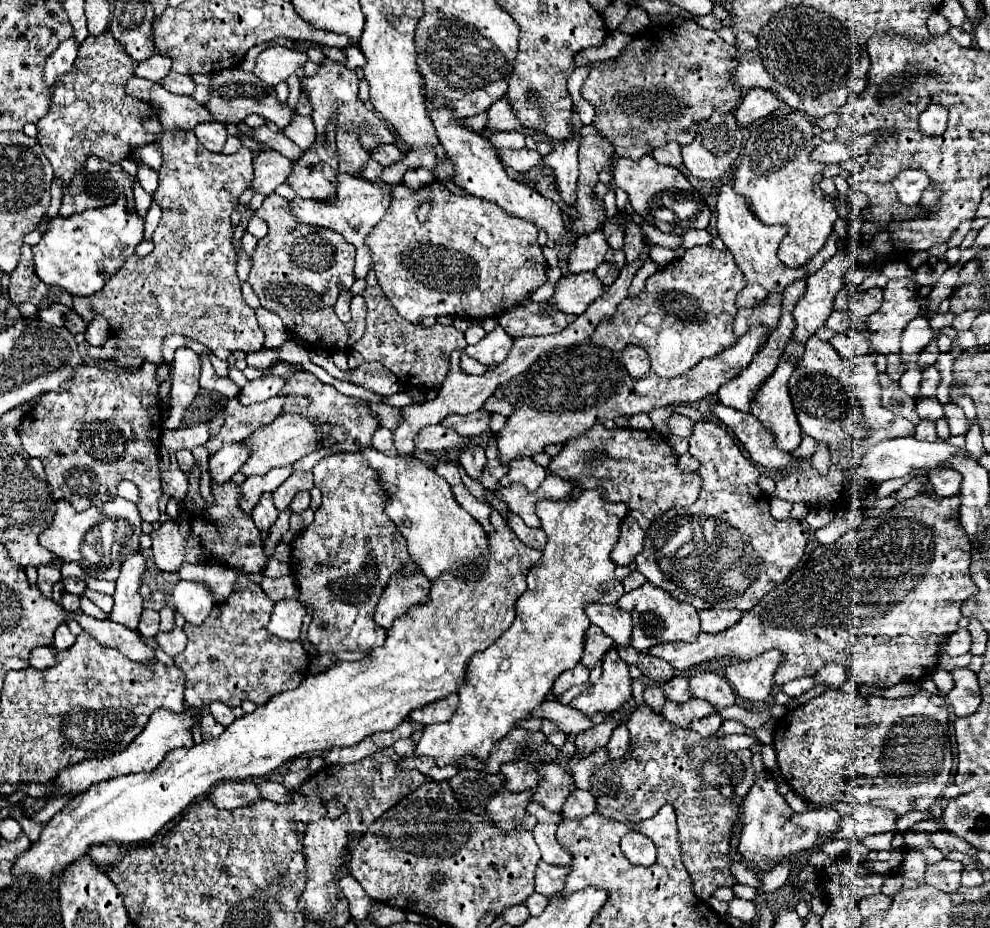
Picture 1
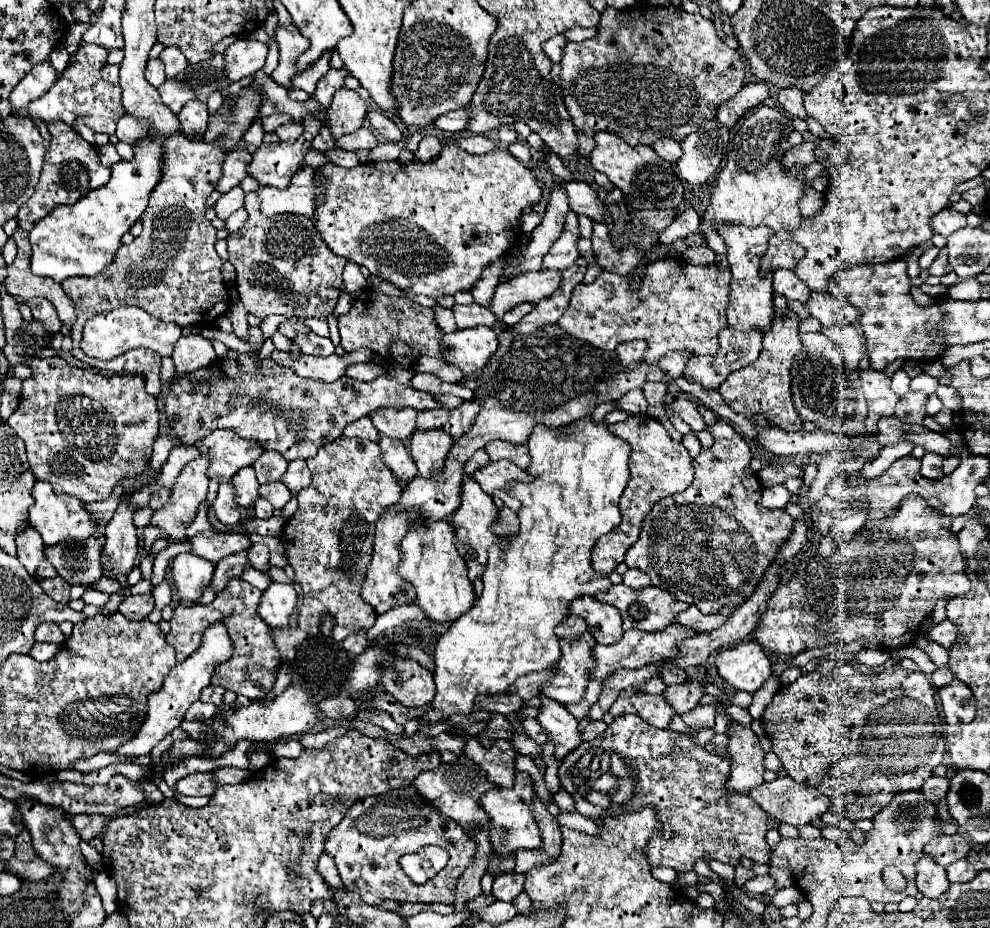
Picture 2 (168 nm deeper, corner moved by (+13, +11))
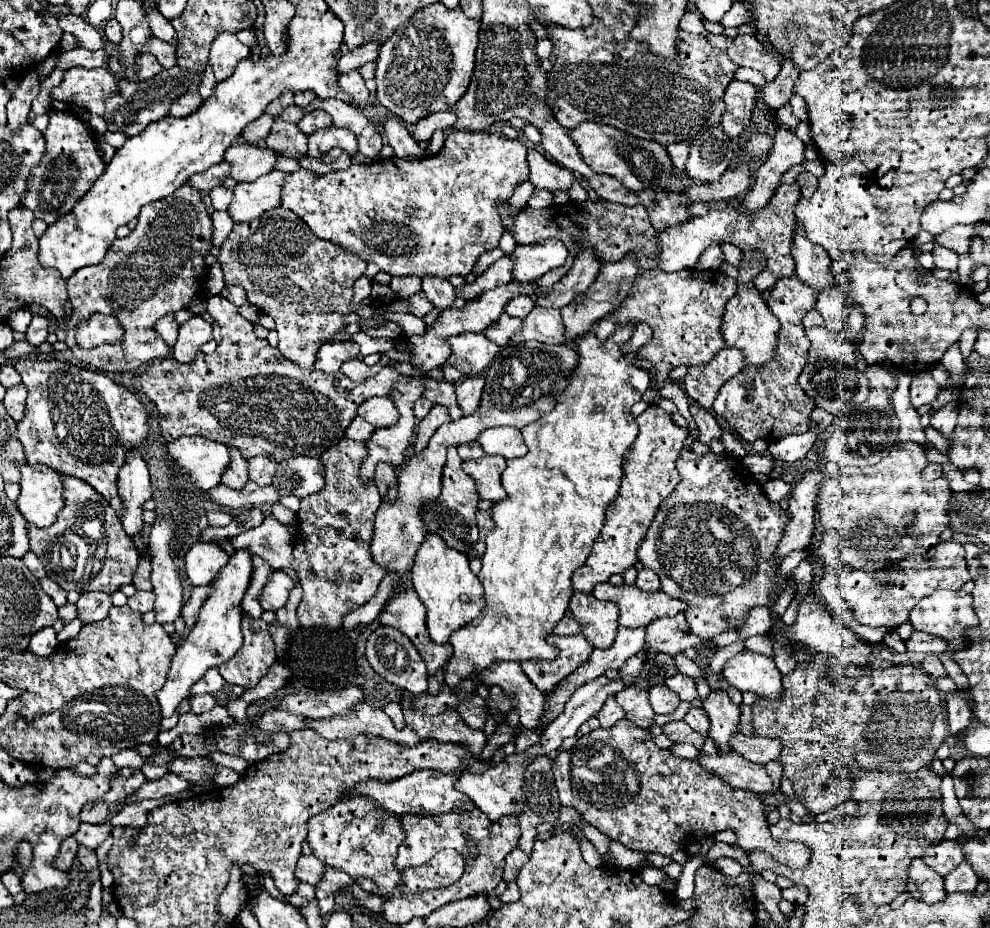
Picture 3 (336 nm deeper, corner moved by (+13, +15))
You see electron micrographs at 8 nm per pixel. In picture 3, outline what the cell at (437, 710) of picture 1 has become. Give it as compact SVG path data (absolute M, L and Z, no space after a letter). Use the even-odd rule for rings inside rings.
M378 625L374 631L370 631L366 639L366 659L378 675L382 675L388 683L408 691L410 695L422 695L428 689L428 673L424 659L420 657L412 641L404 637L398 629L392 629L388 625Z

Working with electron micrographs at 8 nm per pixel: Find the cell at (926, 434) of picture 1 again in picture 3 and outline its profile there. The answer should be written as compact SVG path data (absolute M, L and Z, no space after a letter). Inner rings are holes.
M930 371L916 373L912 377L912 387L910 387L910 397L914 407L920 407L922 403L932 403L936 399L936 383L930 375Z

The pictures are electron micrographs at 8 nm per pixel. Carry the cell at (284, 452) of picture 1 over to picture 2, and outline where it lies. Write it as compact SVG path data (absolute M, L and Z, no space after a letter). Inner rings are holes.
M216 429L202 441L198 449L210 455L208 477L216 477L220 483L230 481L244 465L252 465L266 449L256 441L240 439L230 429Z

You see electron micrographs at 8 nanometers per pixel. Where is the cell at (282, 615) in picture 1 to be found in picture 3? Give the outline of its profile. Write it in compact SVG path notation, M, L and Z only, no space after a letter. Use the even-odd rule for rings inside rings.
M274 571L272 577L268 577L268 585L264 585L262 595L260 595L262 609L276 611L276 609L284 607L292 587L294 587L292 577L288 577L284 571Z

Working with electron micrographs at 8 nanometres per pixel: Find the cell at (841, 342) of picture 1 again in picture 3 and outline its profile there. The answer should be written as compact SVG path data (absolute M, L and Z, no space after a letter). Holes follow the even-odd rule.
M796 223L794 233L794 245L792 245L792 257L796 261L796 275L816 291L832 285L834 275L830 273L830 257L820 249L820 245L810 243L808 237L804 237L804 227Z

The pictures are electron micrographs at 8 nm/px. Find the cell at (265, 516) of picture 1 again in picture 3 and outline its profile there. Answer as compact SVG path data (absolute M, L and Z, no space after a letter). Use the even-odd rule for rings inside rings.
M230 447L230 455L232 455L232 463L228 465L222 483L232 487L232 489L242 489L248 481L248 469L246 469L246 459L240 455L240 451L236 447Z

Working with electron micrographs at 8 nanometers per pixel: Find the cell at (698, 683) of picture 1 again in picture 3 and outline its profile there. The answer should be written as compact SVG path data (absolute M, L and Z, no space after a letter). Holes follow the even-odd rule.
M654 685L648 691L648 695L650 695L650 705L652 705L654 713L658 713L658 715L668 715L680 705L678 695L674 691L670 691L666 685Z

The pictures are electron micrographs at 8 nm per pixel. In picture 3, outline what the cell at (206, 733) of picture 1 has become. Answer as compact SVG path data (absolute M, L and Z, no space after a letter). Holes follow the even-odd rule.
M194 695L192 699L190 699L190 705L192 705L192 713L206 713L206 711L210 711L210 709L214 709L216 707L216 701L214 701L214 697L212 695Z

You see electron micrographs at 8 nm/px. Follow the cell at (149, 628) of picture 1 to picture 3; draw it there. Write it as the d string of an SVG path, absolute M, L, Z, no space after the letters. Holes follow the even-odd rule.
M136 591L136 595L128 597L128 605L138 613L152 611L154 609L154 593L152 591Z

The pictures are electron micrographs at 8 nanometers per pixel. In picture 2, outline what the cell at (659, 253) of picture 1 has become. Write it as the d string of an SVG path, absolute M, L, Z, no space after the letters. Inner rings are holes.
M594 223L594 235L592 235L592 251L596 255L596 263L604 267L606 271L628 275L632 269L636 269L648 251L640 251L628 247L625 250L616 250L612 247L612 241L608 237L608 227Z

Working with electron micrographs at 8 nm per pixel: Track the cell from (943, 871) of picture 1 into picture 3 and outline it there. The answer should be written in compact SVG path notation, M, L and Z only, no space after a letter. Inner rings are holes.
M922 859L912 861L910 871L908 871L906 891L914 899L924 901L924 903L938 903L946 897L942 877L934 869L930 869Z

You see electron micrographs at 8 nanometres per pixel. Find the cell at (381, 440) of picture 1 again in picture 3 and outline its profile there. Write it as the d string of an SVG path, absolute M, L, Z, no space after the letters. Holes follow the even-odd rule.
M356 417L350 427L346 429L346 437L356 439L356 441L368 441L368 437L372 437L370 433L374 431L374 427L370 423L364 423L360 417Z

